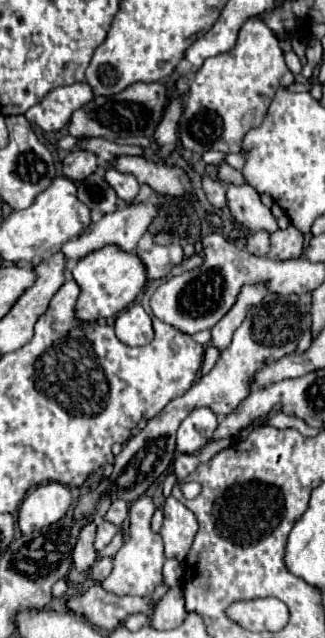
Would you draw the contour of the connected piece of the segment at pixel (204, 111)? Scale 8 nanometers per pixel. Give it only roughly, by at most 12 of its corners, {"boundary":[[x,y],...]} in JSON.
{"boundary":[[260,17],[192,77],[184,149],[238,153],[294,83]]}

